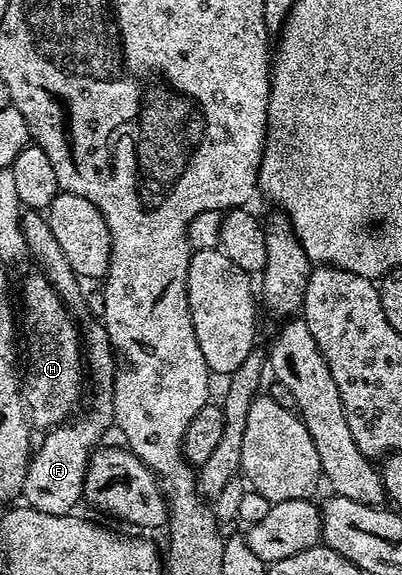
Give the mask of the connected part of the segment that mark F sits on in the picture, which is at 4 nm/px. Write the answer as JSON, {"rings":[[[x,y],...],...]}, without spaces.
{"rings":[[[103,322],[83,324],[82,354],[87,370],[90,372],[90,399],[92,395],[92,411],[85,415],[76,413],[58,427],[47,430],[42,443],[37,444],[33,455],[29,458],[26,476],[23,477],[21,500],[23,504],[40,513],[62,516],[71,514],[81,502],[84,493],[85,469],[89,457],[95,447],[114,423],[112,413],[112,390],[116,384],[118,355],[114,350],[110,337],[106,333]]]}

